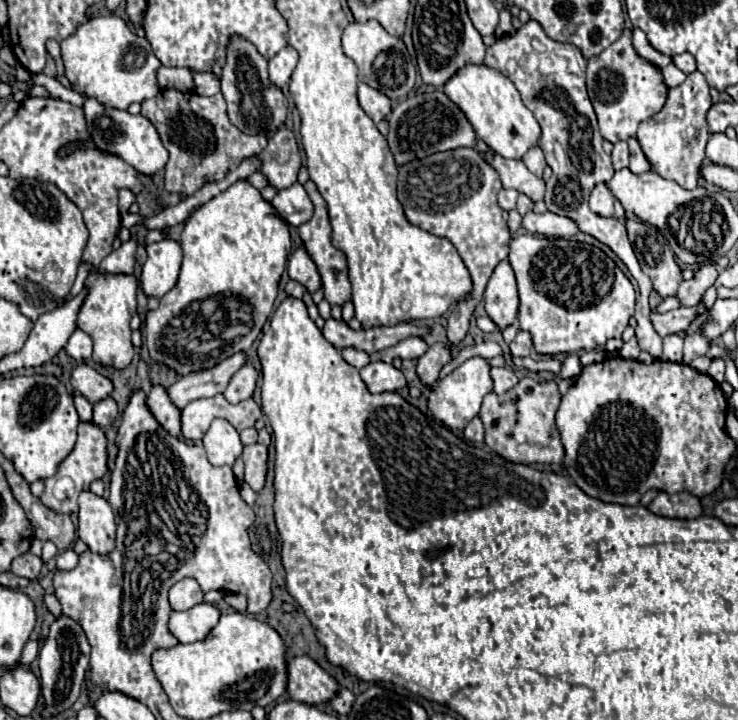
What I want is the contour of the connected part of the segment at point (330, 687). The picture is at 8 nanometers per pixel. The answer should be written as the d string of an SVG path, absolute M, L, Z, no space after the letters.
M307 656L287 660L287 694L295 702L325 704L337 694L337 682Z

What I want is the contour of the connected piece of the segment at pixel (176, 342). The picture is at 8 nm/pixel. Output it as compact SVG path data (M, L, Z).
M239 180L239 182L235 182L231 188L227 188L225 192L221 192L219 196L211 198L207 204L199 206L197 210L193 210L193 214L191 214L191 216L187 218L187 222L185 222L185 228L183 228L183 232L181 232L181 240L179 240L179 242L181 242L181 248L183 248L183 266L181 266L177 284L161 298L159 308L147 312L147 318L145 318L145 344L147 344L149 356L151 356L151 360L155 360L155 364L165 366L165 368L173 370L173 372L179 374L179 376L187 376L187 374L191 374L191 372L209 370L209 368L217 366L219 362L223 362L225 358L233 356L235 352L249 350L251 344L257 340L257 336L261 334L263 324L267 322L269 314L273 312L273 302L275 302L275 298L277 298L279 278L281 278L281 274L283 274L283 270L285 270L285 260L287 260L287 254L289 254L289 250L291 250L291 236L289 236L287 224L273 212L271 204L261 198L259 190L255 190L255 188L253 188L249 182L245 182L245 180Z

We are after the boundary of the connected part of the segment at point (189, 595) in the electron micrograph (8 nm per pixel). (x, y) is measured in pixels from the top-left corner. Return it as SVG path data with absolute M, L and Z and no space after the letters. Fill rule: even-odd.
M183 578L169 588L169 604L173 610L189 610L199 602L203 602L203 592L193 578Z

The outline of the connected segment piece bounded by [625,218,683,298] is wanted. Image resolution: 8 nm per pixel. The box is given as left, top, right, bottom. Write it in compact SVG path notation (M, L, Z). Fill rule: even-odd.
M627 218L625 226L629 232L629 240L633 244L633 250L637 254L637 260L641 264L641 270L653 282L653 290L661 298L677 296L677 288L683 276L675 260L675 254L669 248L663 234L657 228L635 218Z

